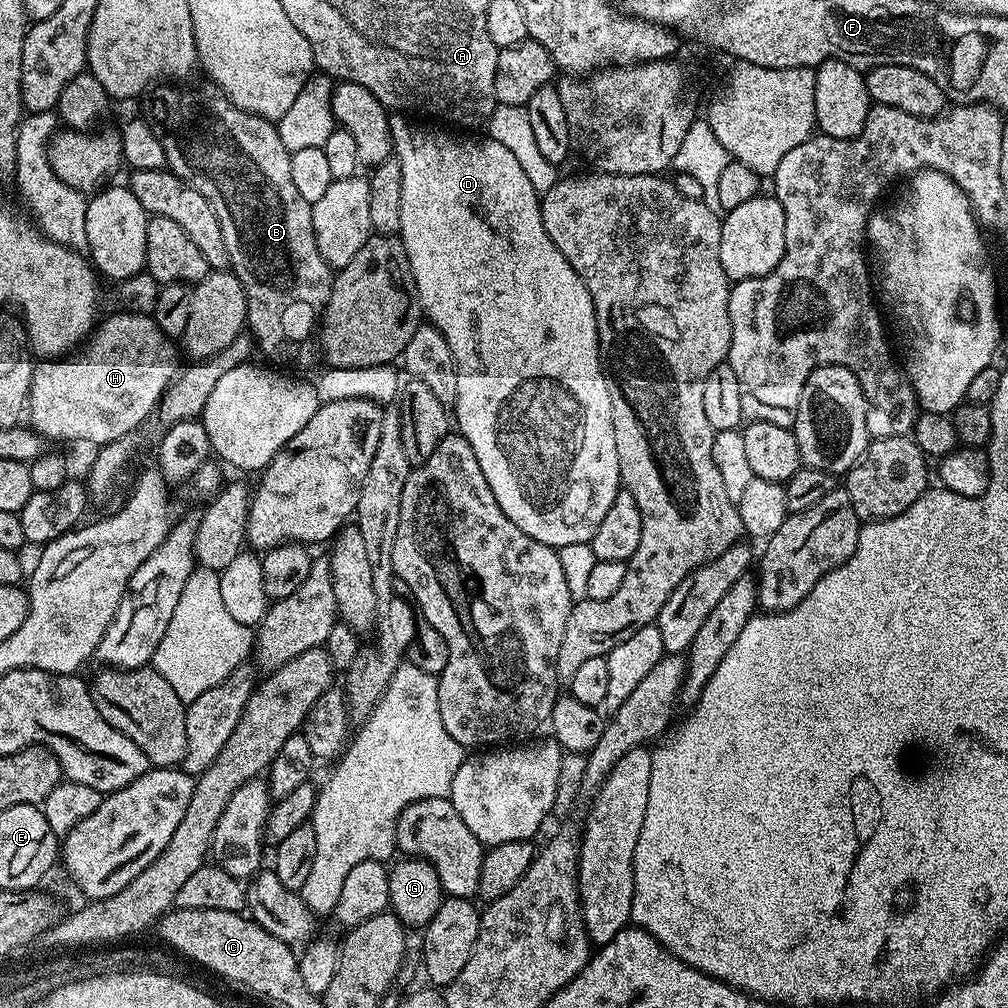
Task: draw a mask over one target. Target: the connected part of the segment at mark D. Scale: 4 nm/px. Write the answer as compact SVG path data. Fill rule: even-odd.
M392 114L388 118L394 159L402 166L402 218L398 235L410 258L410 270L414 274L423 315L427 323L436 328L442 338L446 338L446 346L450 346L450 354L454 354L458 374L458 394L454 405L455 427L457 424L460 427L457 428L459 435L470 442L474 458L478 458L478 466L482 466L482 474L486 474L486 482L490 482L490 490L494 490L494 498L498 498L498 506L502 506L502 514L506 514L506 518L510 518L510 522L514 522L514 526L518 526L522 534L542 542L547 548L557 550L571 544L589 543L598 526L602 526L602 518L606 518L610 502L614 502L614 498L622 490L618 470L618 446L614 446L610 390L600 358L594 302L582 278L578 278L570 262L562 258L558 246L550 242L550 234L546 234L546 226L542 226L540 196L510 150L502 146L502 143L492 140L488 134L455 136L454 133L443 132L440 128L432 129L424 124L415 124L404 116L407 115Z

